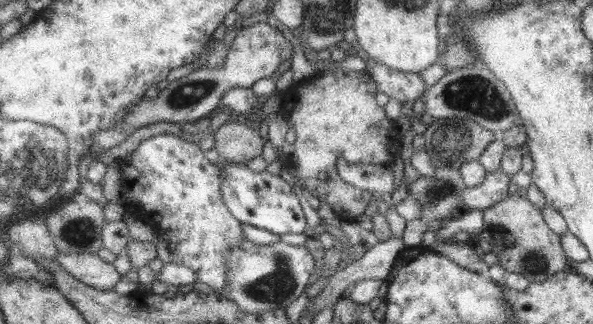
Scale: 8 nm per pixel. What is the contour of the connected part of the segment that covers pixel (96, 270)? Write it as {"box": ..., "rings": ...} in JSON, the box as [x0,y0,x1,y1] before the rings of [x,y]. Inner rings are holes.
{"box":[57,253,122,291],"rings":[[[57,253],[57,263],[77,281],[107,291],[114,289],[115,283],[122,276],[111,263],[102,261],[97,253]]]}

